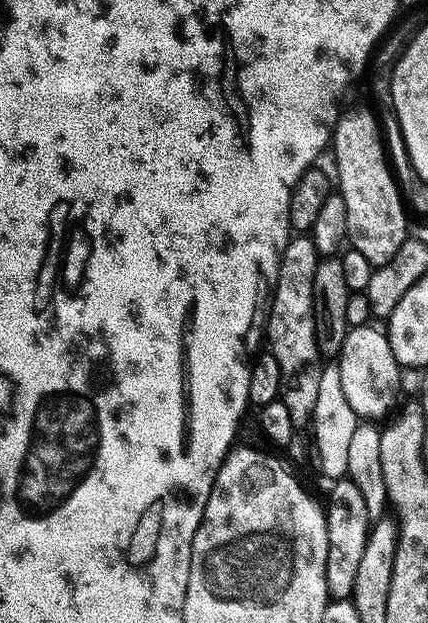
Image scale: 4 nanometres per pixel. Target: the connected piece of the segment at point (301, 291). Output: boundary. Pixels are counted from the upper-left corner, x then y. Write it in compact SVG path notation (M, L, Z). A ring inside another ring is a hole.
M304 233L289 238L284 250L280 252L280 264L274 276L274 286L270 291L270 306L266 316L266 347L278 361L282 369L280 399L290 412L290 417L297 425L304 425L314 413L314 401L318 401L318 381L322 381L322 356L314 333L314 269L318 269L321 254L316 250L314 241Z

